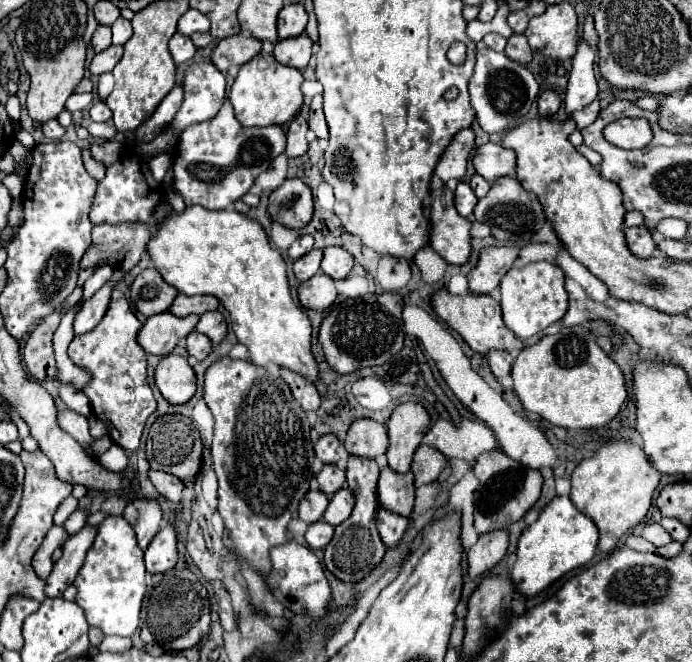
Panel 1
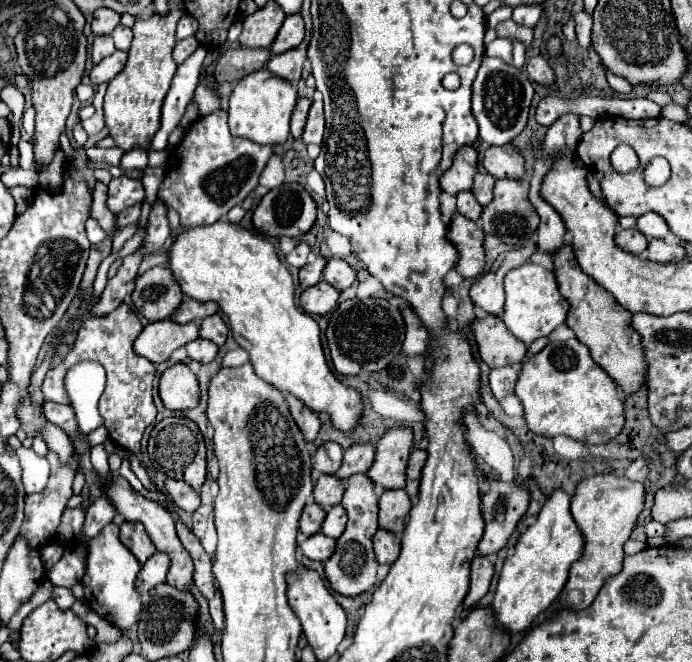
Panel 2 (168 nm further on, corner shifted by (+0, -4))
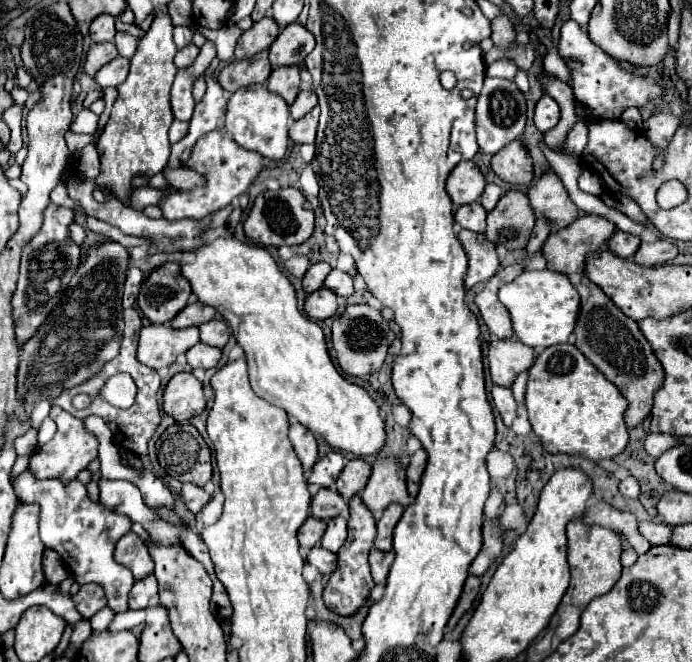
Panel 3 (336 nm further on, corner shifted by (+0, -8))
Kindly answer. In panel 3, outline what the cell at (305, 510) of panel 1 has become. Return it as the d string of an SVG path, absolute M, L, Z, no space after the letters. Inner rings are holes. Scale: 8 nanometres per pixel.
M311 516L303 522L303 526L299 528L299 544L305 550L311 550L313 546L321 544L321 538L325 534L327 524L323 520L313 520Z

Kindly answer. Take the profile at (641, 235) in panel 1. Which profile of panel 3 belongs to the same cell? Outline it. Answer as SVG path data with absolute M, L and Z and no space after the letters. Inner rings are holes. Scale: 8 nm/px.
M617 230L617 232L607 240L607 248L609 248L615 256L621 256L621 258L631 258L633 252L637 252L639 244L641 244L639 236L627 234L627 232L621 232L621 230Z

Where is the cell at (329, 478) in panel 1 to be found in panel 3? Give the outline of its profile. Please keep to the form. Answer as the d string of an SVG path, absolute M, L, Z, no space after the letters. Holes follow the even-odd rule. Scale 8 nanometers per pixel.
M321 488L311 500L311 516L317 520L329 520L339 516L347 508L347 502L335 488Z

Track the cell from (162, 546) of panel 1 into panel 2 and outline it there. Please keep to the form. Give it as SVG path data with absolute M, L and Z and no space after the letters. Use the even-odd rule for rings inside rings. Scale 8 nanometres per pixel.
M155 552L141 568L139 576L137 576L137 588L139 592L147 592L151 588L155 588L157 584L165 582L165 576L169 572L169 556L165 556L165 552Z

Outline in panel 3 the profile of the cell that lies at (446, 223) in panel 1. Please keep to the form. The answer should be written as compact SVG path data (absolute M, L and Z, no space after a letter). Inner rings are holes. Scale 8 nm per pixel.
M461 230L459 240L469 258L469 268L465 276L467 288L473 288L479 282L487 282L493 274L499 272L501 264L493 242L489 242L483 234L469 232L469 230Z

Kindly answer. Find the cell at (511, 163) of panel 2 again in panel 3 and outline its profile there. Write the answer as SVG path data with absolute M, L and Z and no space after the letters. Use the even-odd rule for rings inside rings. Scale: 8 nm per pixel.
M513 140L507 148L501 148L501 152L491 158L491 168L509 184L527 186L533 180L533 162L521 140Z

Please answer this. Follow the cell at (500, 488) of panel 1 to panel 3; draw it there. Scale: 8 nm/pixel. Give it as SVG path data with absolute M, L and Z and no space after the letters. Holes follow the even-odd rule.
M499 520L483 522L483 546L481 546L481 552L477 554L477 558L471 562L469 574L481 576L493 564L493 560L499 556L501 548L503 548L503 544L501 544Z

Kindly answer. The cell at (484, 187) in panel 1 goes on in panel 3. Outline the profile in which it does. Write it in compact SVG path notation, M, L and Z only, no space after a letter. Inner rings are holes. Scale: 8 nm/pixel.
M487 184L487 186L485 186L485 192L483 192L483 196L481 196L481 206L483 206L487 212L491 212L491 210L495 208L495 204L499 202L501 194L503 194L503 190L501 190L497 184Z

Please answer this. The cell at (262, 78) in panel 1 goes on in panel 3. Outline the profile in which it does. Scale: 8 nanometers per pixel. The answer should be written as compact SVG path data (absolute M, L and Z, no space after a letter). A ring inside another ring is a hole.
M255 84L253 88L241 88L227 102L225 114L225 130L245 150L253 150L269 160L281 160L287 152L287 128L289 128L289 106L273 92L269 92L263 84Z

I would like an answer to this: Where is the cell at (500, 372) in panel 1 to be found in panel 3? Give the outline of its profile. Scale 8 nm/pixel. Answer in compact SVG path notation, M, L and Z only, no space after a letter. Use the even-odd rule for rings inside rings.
M493 386L493 402L503 418L503 422L507 426L513 424L515 416L517 416L517 404L513 400L513 394L511 394L511 388L501 388L501 386Z

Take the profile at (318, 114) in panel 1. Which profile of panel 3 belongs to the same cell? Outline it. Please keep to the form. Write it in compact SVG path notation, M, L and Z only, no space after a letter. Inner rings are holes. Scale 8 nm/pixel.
M315 106L311 112L307 112L301 120L295 120L289 128L289 138L297 144L313 144L315 132L319 122L319 106Z

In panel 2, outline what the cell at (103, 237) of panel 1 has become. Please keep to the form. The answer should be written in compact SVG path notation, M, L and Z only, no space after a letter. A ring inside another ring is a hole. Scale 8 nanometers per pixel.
M137 206L137 208L129 208L129 210L121 212L121 216L117 216L117 228L123 230L125 226L135 224L135 222L139 220L139 212L141 212L141 206Z

